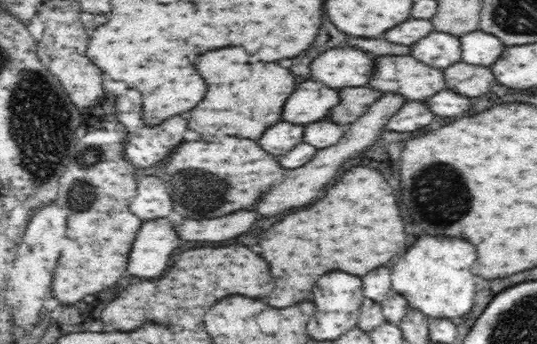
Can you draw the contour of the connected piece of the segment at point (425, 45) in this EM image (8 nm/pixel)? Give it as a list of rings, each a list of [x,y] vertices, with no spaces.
[[[433,31],[411,46],[411,56],[435,68],[444,69],[461,62],[461,47],[458,37]]]

